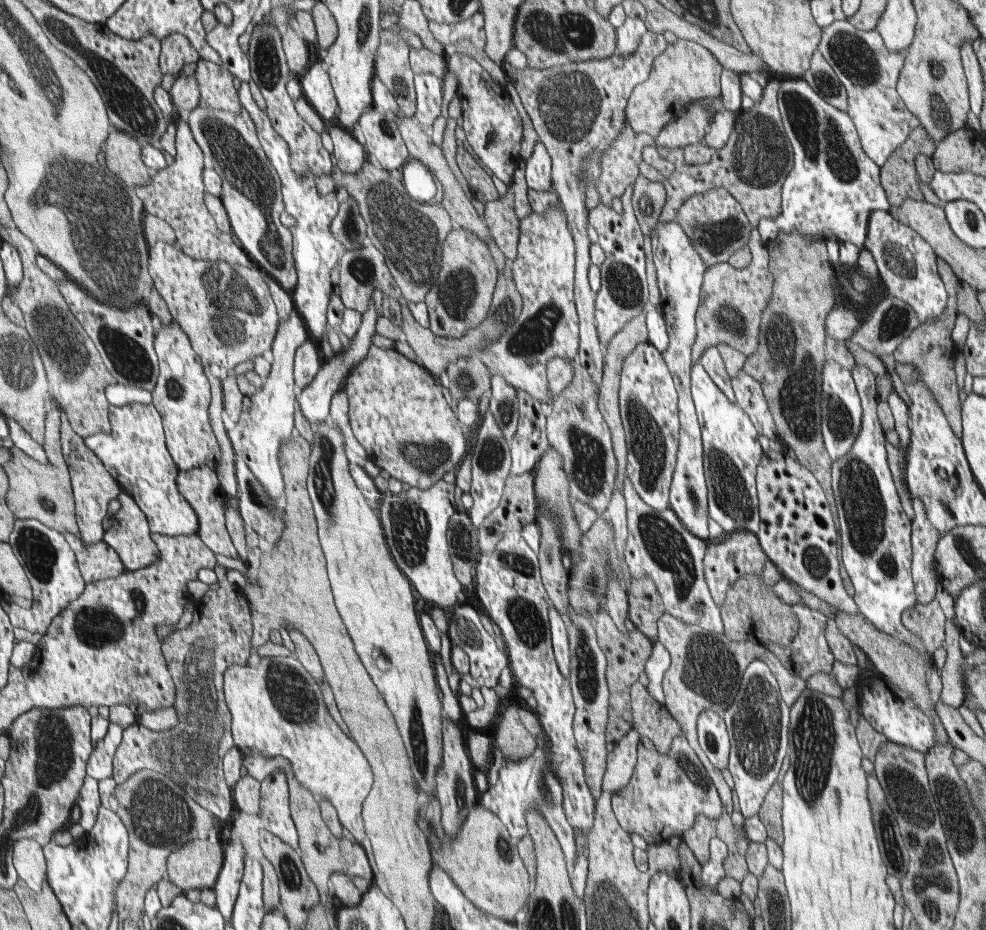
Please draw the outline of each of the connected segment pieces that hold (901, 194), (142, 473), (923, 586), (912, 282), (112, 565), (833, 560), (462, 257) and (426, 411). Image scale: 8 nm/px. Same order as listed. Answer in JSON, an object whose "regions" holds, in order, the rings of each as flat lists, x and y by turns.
{"regions":[[[914,127,913,130,907,135,906,141,896,147,888,160,880,168,880,182,884,187,888,202,890,205,902,205,904,199,916,199,924,201,924,196,919,187,919,182,916,179,916,166,914,166,915,158,917,154,926,154,932,158,934,156,934,149,936,149,936,143,934,143,924,130,924,127]],[[132,402,108,409,110,433,85,437,85,443,101,458,106,470,121,484,121,490,131,495,145,517,152,533,168,536,198,534,201,519,181,488,177,486,180,468,176,466,165,442,164,423,153,405]],[[920,498,912,500,912,508,914,508,914,519,911,520,912,578,918,603,924,605,935,599,938,589,939,579,935,570,934,555,942,534,926,518,926,508]],[[875,210,870,213,868,233,862,244,841,242,841,264,855,267,862,248,872,254,881,282,884,284,886,296,898,298,910,305,911,309,918,314,920,323,926,323,944,314,949,304,949,293,938,274,938,256,916,230,898,222,888,211]],[[66,532,64,535,72,550,76,552,78,568,82,572,82,578,86,585,94,581,113,579,126,572,121,556,103,540,86,545,79,534]],[[770,450,766,451,766,458,762,458,762,466,757,467,757,472,761,524,755,535,769,560,784,577,824,600,828,607,857,614,857,604,847,594,839,571,836,520,816,478,786,453]],[[460,227,450,232,442,244,441,272,425,298,429,312,429,330,449,339,460,339,470,329,482,324,488,316,497,283,497,261,486,242,474,231]],[[372,346,367,358,345,379,344,392,349,400,349,420,356,440,387,477,404,481,412,488,428,489,442,480,444,472,454,471,466,454,466,438,456,414,440,392,436,380,396,350]]]}

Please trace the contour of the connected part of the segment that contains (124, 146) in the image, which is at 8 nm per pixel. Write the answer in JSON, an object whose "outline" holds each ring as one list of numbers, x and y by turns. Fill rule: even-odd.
{"outline":[[114,129,105,144,102,152,106,156,107,168,126,185,134,188,134,185,151,182,152,170,144,164,140,156,141,146,132,136]]}

